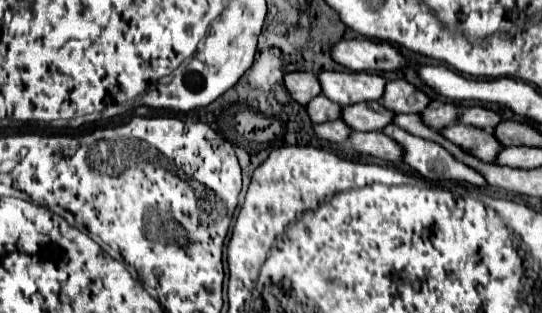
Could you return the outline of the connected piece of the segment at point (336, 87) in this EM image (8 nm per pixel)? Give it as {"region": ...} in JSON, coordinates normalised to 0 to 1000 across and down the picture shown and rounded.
{"region":[[[589,230],[585,249],[592,300],[629,339],[699,326],[710,288],[710,249],[685,230]]]}

